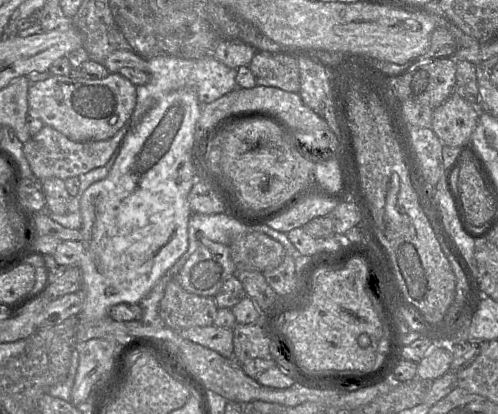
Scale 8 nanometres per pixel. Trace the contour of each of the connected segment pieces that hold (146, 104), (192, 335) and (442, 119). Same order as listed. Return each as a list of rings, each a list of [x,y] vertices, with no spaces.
[[[159,55],[147,58],[148,83],[136,86],[137,103],[128,122],[129,131],[133,130],[143,116],[153,108],[167,93],[189,88],[196,92],[200,104],[208,104],[237,88],[237,69],[230,68],[212,55],[198,59],[185,59],[171,55]]]
[[[215,325],[196,326],[178,331],[178,333],[183,338],[216,351],[223,357],[233,358],[233,329],[231,328],[222,328]]]
[[[452,94],[444,103],[435,108],[432,130],[443,146],[458,147],[458,152],[470,147],[471,136],[480,116],[477,106],[459,95]]]

